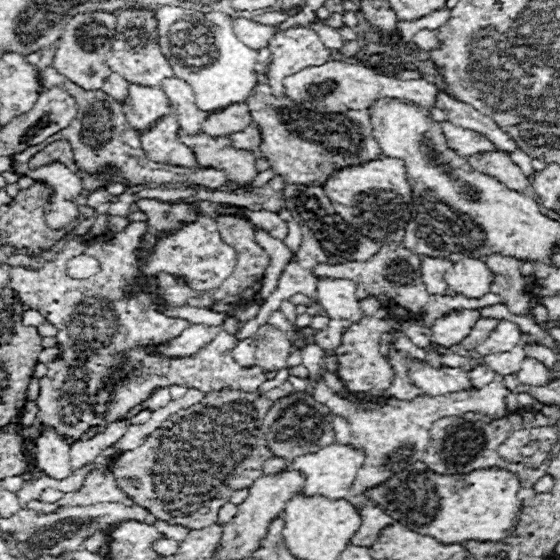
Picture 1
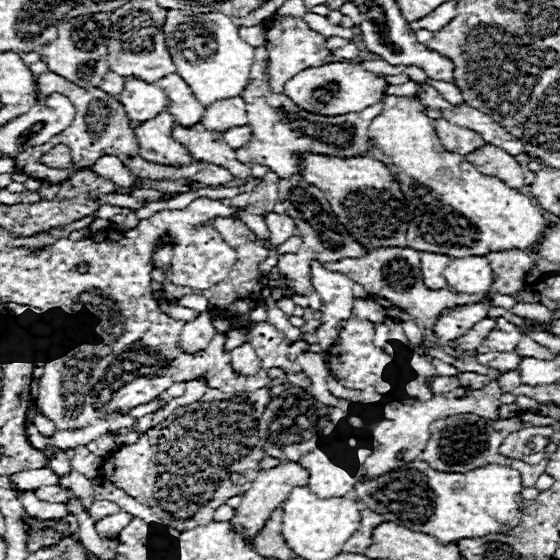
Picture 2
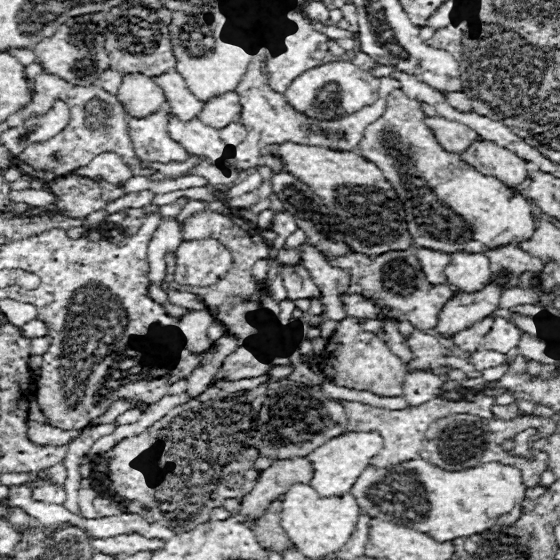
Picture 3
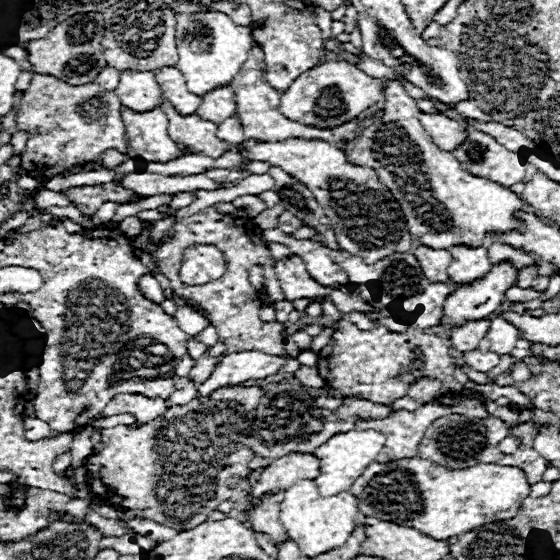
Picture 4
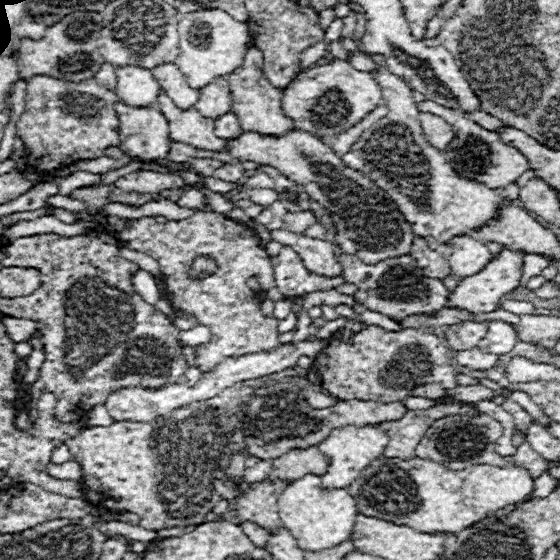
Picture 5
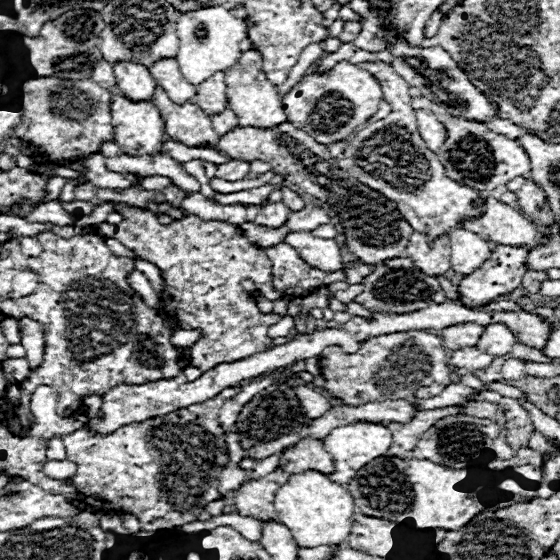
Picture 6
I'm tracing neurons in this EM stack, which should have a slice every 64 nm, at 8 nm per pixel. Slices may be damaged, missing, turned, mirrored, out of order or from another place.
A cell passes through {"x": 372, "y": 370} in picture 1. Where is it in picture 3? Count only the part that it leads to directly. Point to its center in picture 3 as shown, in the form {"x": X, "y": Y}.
{"x": 357, "y": 360}

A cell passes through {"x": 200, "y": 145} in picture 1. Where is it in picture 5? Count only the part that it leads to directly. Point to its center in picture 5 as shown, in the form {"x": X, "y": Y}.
{"x": 186, "y": 126}

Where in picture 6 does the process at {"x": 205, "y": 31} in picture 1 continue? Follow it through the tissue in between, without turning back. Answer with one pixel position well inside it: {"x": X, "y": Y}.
{"x": 210, "y": 41}

